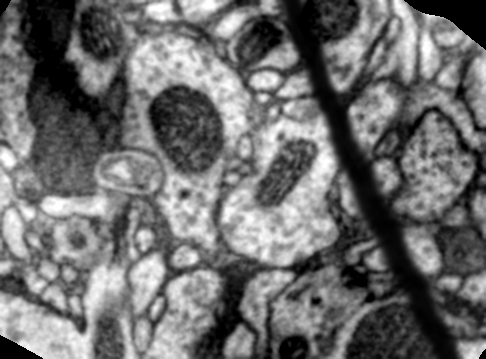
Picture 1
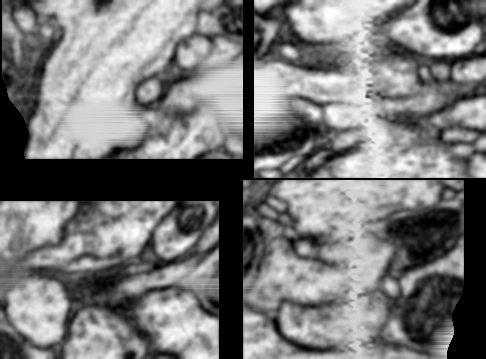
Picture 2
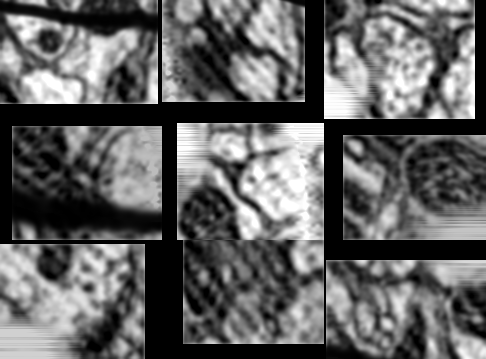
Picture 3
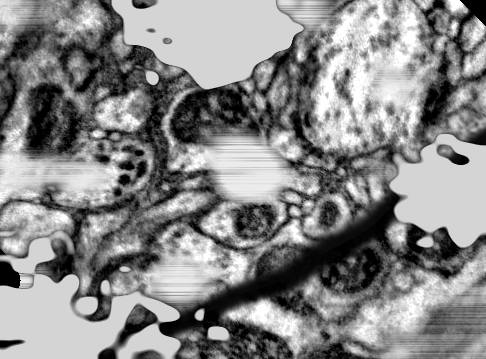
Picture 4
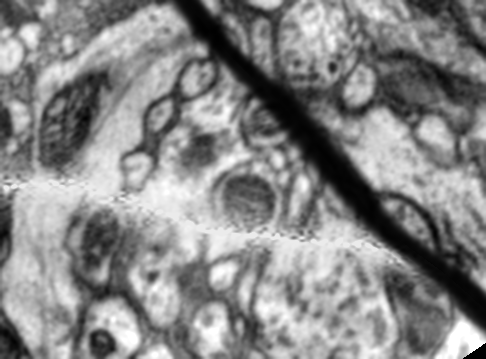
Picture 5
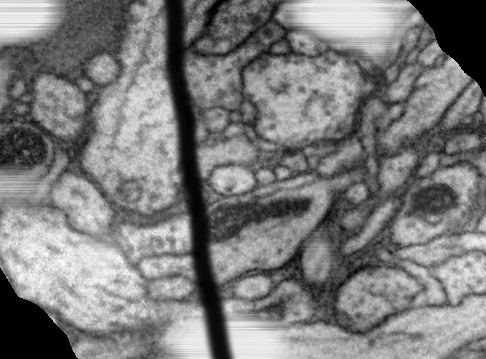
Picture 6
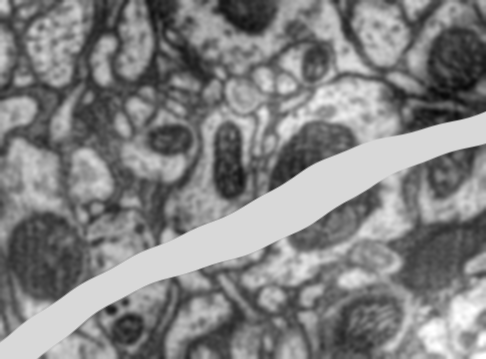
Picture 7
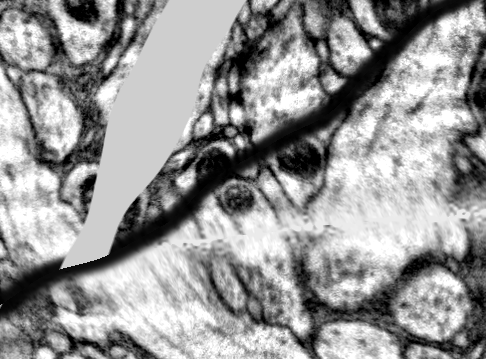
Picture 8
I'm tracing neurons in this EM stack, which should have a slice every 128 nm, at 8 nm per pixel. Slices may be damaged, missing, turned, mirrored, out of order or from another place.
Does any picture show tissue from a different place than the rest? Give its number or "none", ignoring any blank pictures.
none

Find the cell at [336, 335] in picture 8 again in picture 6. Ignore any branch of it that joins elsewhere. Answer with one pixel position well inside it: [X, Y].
[89, 212]

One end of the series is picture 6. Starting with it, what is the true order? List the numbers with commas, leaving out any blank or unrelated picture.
6, 8, 2, 5, 4, 3, 7, 1

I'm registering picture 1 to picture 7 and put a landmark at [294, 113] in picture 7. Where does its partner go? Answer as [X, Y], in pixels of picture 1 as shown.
[240, 99]

